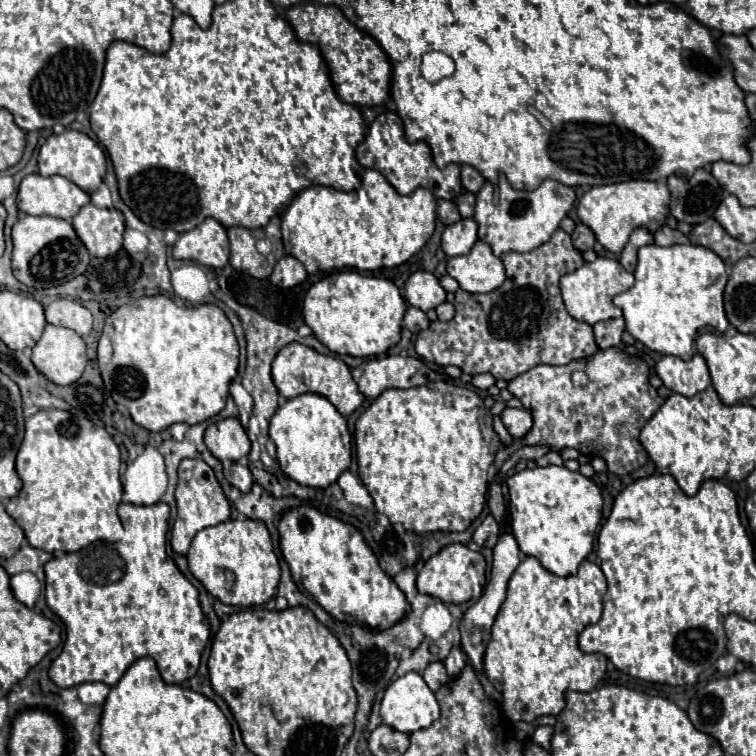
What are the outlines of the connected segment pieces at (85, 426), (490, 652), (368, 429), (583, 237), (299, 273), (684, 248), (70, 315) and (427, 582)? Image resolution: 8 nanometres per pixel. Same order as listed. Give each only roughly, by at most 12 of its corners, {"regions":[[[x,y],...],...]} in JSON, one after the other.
{"regions":[[[64,410],[26,420],[28,542],[76,552],[124,536],[120,448]],[[588,560],[554,576],[520,562],[484,672],[512,722],[558,716],[608,658],[578,634],[602,616]],[[384,390],[360,480],[408,532],[464,532],[500,446],[474,390]],[[582,224],[572,232],[576,248],[592,248],[594,232]],[[294,256],[280,258],[270,274],[276,288],[292,288],[306,280]],[[648,244],[614,296],[646,348],[690,360],[726,332],[728,272],[704,246]],[[68,298],[46,306],[46,322],[80,336],[92,330],[88,308]],[[448,544],[418,574],[420,594],[446,604],[478,598],[486,560]]]}

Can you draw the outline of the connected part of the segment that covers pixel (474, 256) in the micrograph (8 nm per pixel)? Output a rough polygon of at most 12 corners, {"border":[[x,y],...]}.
{"border":[[478,240],[446,272],[472,294],[504,282],[504,264]]}

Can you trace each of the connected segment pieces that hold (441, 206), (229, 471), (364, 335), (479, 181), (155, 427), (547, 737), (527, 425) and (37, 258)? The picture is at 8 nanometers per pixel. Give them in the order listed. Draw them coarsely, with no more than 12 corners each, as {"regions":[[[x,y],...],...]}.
{"regions":[[[438,200],[442,224],[454,224],[462,216],[452,200]],[[224,460],[224,476],[240,492],[250,490],[254,480],[240,462]],[[338,270],[304,298],[304,322],[336,355],[400,342],[392,280]],[[462,164],[462,184],[476,194],[484,176],[476,168]],[[142,296],[98,340],[106,390],[160,432],[216,416],[238,342],[214,304]],[[538,726],[532,740],[550,750],[552,726]],[[506,408],[502,422],[512,438],[532,428],[530,410]],[[22,214],[14,276],[52,288],[90,262],[68,220]]]}

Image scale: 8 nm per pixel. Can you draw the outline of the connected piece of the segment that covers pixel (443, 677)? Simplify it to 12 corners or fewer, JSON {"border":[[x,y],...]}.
{"border":[[430,662],[422,672],[432,692],[448,682],[442,662]]}

